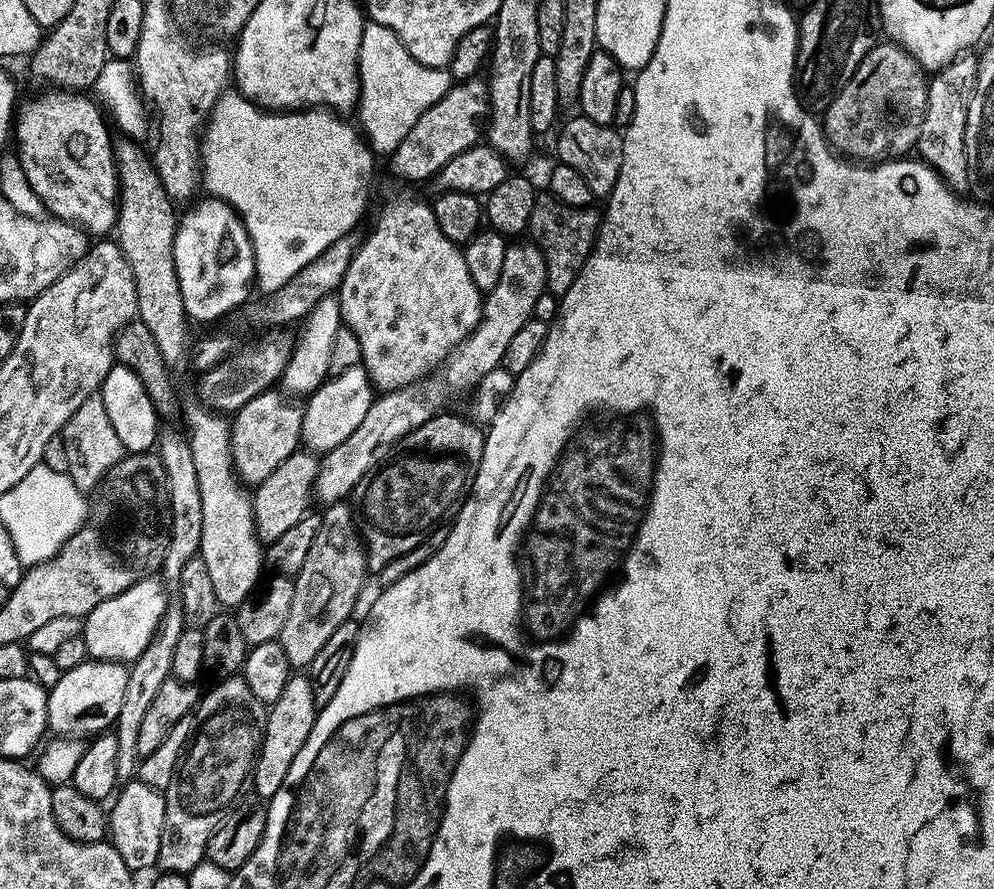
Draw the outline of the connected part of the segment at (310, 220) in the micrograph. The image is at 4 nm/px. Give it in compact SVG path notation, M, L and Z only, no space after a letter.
M229 90L218 102L218 106L212 112L212 119L206 125L206 131L202 136L202 184L209 188L215 199L222 200L240 215L244 221L246 230L252 239L252 245L256 251L256 284L265 294L271 294L282 290L295 276L301 276L311 264L331 250L343 236L353 235L357 231L360 219L368 208L368 187L372 184L372 175L376 172L377 157L368 147L365 137L355 127L347 124L343 115L323 108L301 110L298 112L273 112L265 110L258 104L241 96L239 91Z

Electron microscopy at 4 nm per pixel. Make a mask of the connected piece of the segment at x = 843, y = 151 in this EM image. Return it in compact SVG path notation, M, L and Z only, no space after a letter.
M891 42L877 43L876 47L862 62L858 74L850 78L850 86L834 98L834 102L823 113L824 133L832 147L841 156L862 164L875 166L889 160L898 160L915 153L920 146L922 126L928 113L928 86L930 80L920 63L913 60L899 44Z

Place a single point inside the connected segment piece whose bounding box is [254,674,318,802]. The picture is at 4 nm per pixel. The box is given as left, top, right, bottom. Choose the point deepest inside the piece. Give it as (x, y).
(289, 723)

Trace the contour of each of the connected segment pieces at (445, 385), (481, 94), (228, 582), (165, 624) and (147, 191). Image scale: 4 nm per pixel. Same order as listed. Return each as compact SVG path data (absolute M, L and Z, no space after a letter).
M524 242L513 243L508 249L502 279L492 292L487 293L484 317L476 332L449 357L443 369L445 381L438 384L440 392L424 392L420 396L421 389L413 386L381 395L373 403L370 414L366 414L366 422L362 422L362 426L358 426L358 430L354 430L354 434L342 442L342 446L323 457L314 493L319 503L321 500L321 505L345 503L355 493L362 478L373 472L401 440L405 440L414 430L426 426L426 422L438 415L443 409L440 408L444 404L443 398L449 396L452 387L456 390L473 389L482 382L482 378L486 378L486 374L490 374L490 370L503 365L506 350L510 350L510 342L514 342L514 337L522 330L522 326L526 326L526 322L534 319L538 300L548 292L548 271L543 250L535 242L520 243Z
M480 78L457 83L446 94L446 98L438 102L438 106L422 114L418 126L410 130L406 142L402 142L402 146L398 146L398 150L390 157L393 174L412 184L420 184L423 180L435 181L441 170L454 162L454 158L481 143L482 129L489 116L489 85Z
M199 407L188 412L188 428L192 431L190 443L204 509L198 556L206 562L206 570L210 570L214 594L218 594L221 605L225 609L236 610L252 599L261 587L260 575L266 571L266 548L256 533L253 497L236 473L232 457L232 424L223 415L207 407Z
M171 605L160 624L160 629L155 632L154 641L129 671L122 714L119 715L114 728L114 735L118 738L118 778L122 784L131 783L139 777L142 763L142 758L138 755L139 731L142 730L143 719L146 718L151 703L165 682L171 679L175 649L187 629L183 605Z
M132 140L115 141L116 171L120 178L118 189L118 207L120 209L120 223L118 225L118 243L129 260L129 264L137 280L137 310L139 323L150 326L150 334L158 338L158 350L166 358L170 366L176 366L190 356L194 339L188 333L190 317L186 310L186 302L182 298L182 286L178 282L178 266L176 265L176 229L178 227L178 215L174 209L174 202L168 197L168 191L156 172L155 163Z

